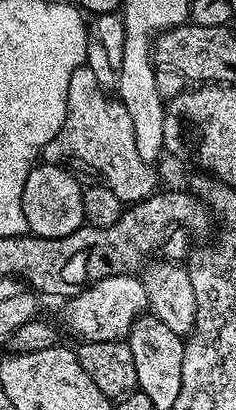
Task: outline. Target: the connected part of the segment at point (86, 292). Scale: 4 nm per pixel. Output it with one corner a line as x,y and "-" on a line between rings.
116,274
106,276
95,283
88,283
78,293
66,301
67,309
63,316
67,324
83,340
122,340
130,332
131,326
138,316
144,315
148,307
147,294
142,279
135,274

